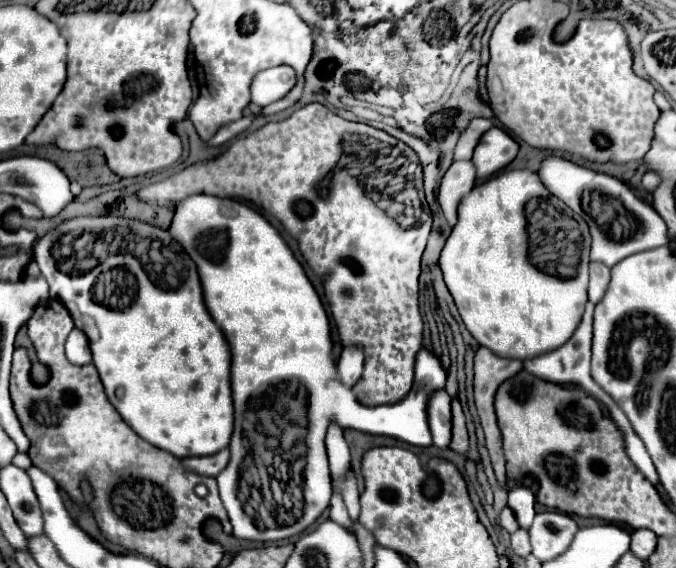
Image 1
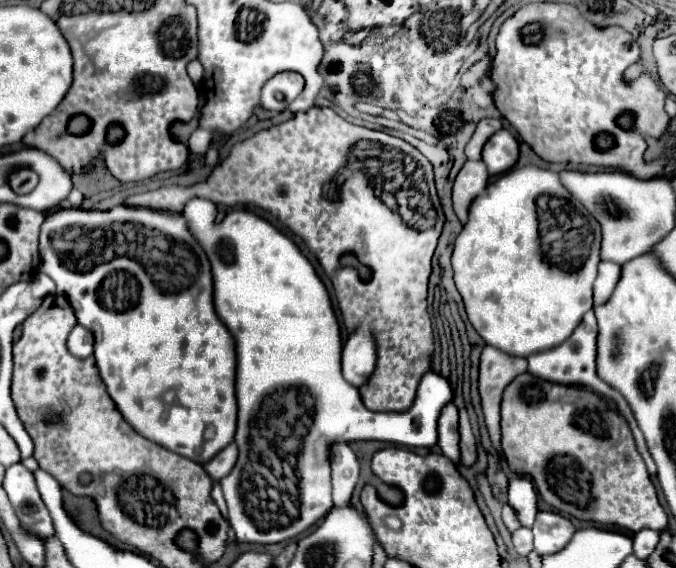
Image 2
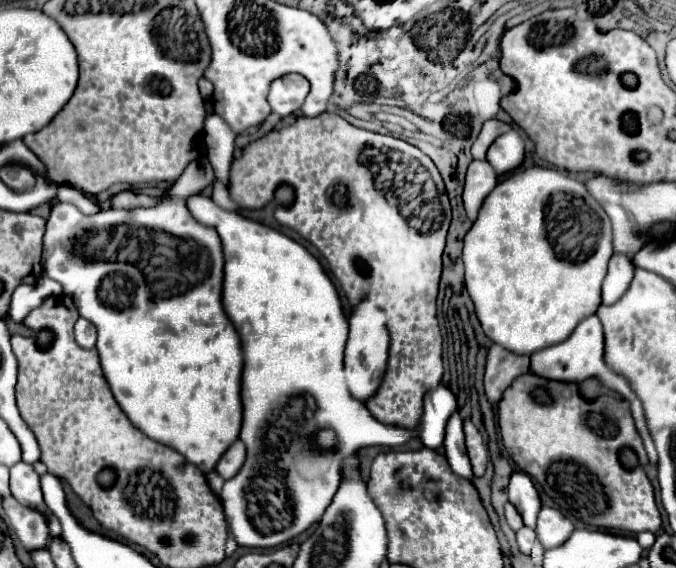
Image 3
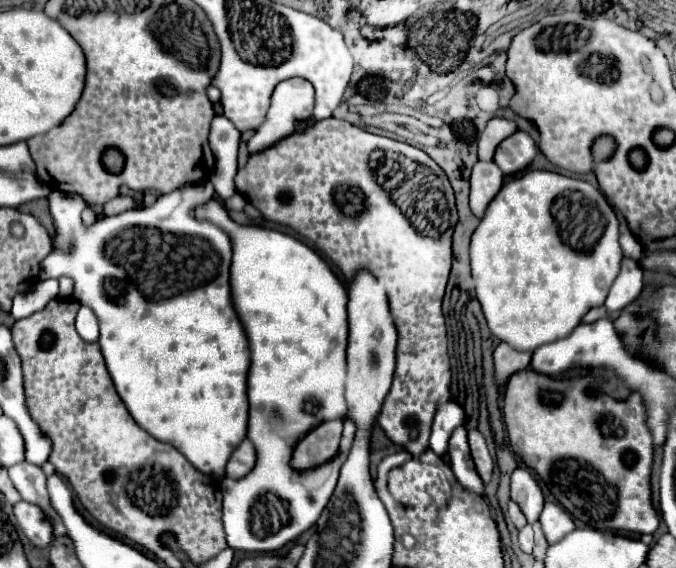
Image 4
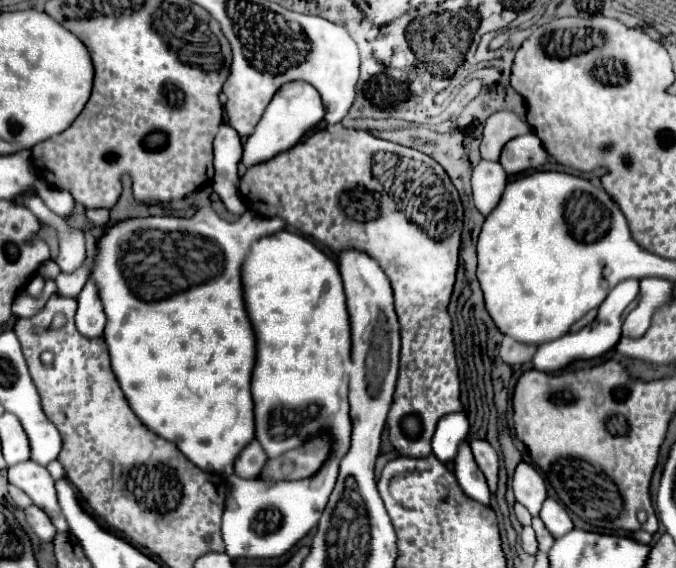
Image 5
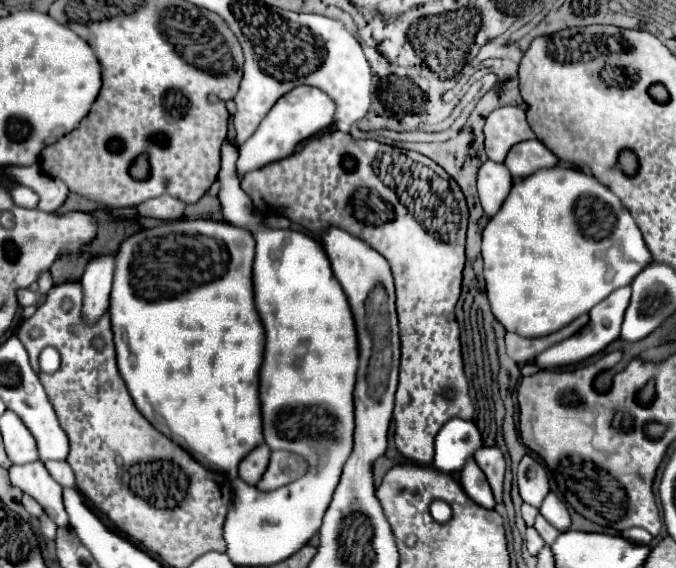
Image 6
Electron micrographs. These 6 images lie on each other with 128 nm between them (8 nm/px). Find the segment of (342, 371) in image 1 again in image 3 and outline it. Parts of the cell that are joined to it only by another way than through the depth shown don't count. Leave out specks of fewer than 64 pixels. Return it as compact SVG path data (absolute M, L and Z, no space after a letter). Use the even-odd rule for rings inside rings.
M362 300L362 304L358 304L350 316L350 336L344 352L346 380L348 380L350 394L354 398L364 402L378 390L386 370L386 358L388 358L388 330L382 322L382 314L370 300Z

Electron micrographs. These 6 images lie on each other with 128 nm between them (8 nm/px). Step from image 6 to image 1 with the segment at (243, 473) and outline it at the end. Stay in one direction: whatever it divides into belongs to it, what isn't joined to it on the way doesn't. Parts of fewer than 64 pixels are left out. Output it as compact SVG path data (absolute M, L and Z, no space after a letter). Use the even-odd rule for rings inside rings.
M220 450L218 454L212 456L192 456L192 458L182 458L182 466L188 472L196 474L206 474L206 476L216 476L220 470L226 468L228 464L228 450Z

